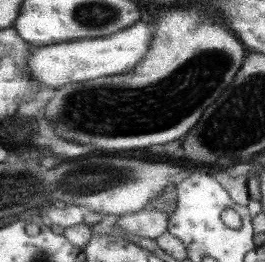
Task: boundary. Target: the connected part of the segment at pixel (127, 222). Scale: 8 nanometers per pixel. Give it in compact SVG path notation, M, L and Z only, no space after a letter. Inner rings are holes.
M148 205L137 213L120 216L116 225L125 232L148 239L156 239L162 233L168 231L169 215L164 211L158 211L156 208Z

